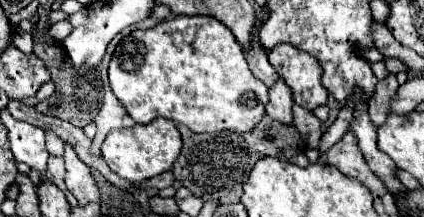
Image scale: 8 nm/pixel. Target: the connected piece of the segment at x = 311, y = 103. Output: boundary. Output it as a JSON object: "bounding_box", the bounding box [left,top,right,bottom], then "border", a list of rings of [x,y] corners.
{"bounding_box":[269,43,327,111],"border":[[[281,43],[269,51],[269,63],[293,93],[293,101],[309,111],[327,103],[327,89],[321,85],[321,65],[309,53]]]}

